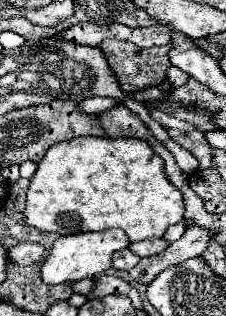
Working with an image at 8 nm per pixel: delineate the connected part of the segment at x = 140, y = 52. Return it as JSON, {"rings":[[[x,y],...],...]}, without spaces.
{"rings":[[[105,40],[101,44],[107,62],[125,92],[143,90],[163,82],[169,62],[169,44],[155,48],[139,48],[125,40]]]}

